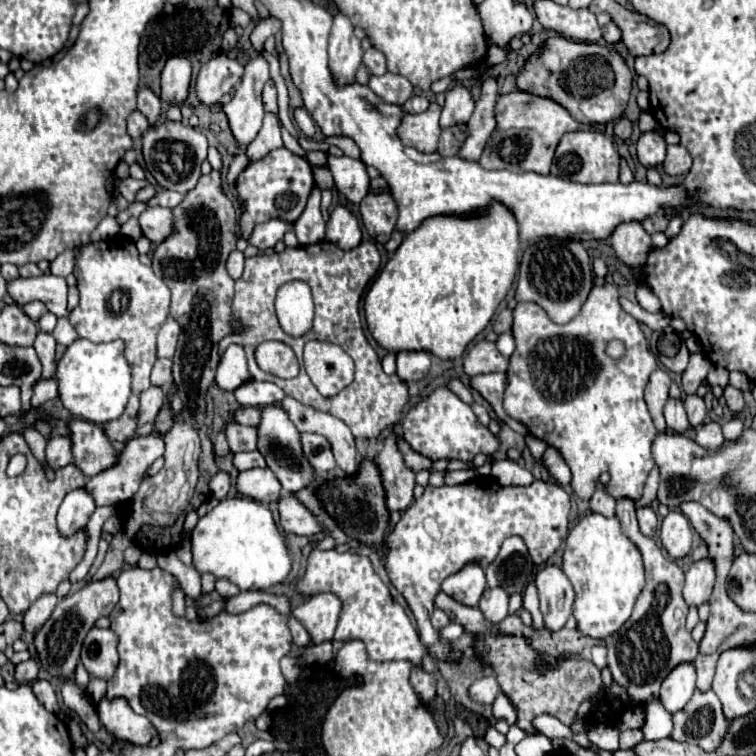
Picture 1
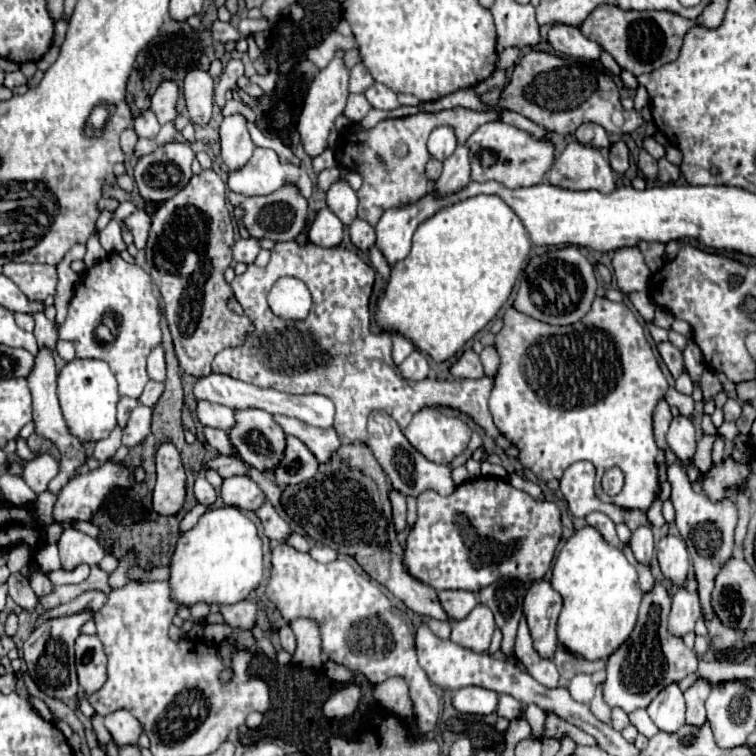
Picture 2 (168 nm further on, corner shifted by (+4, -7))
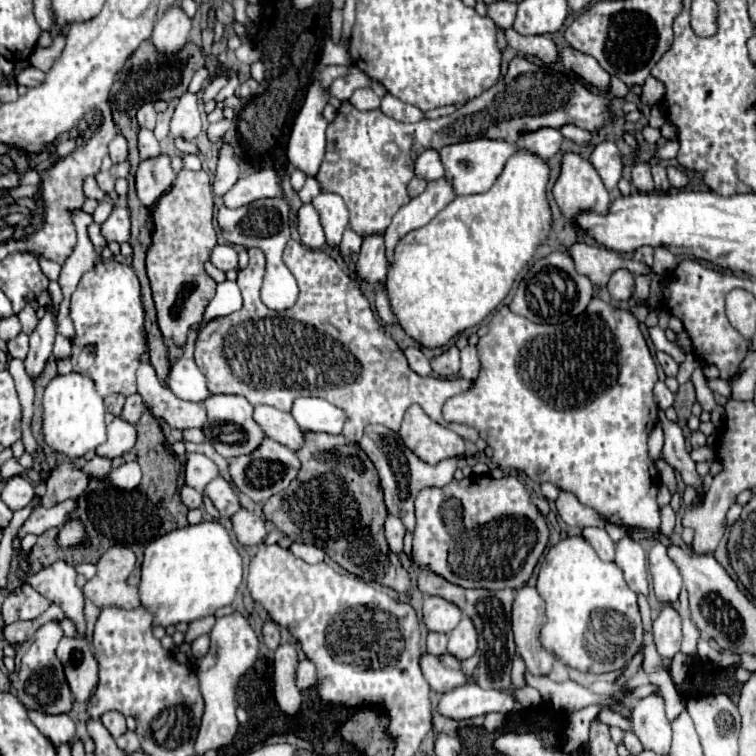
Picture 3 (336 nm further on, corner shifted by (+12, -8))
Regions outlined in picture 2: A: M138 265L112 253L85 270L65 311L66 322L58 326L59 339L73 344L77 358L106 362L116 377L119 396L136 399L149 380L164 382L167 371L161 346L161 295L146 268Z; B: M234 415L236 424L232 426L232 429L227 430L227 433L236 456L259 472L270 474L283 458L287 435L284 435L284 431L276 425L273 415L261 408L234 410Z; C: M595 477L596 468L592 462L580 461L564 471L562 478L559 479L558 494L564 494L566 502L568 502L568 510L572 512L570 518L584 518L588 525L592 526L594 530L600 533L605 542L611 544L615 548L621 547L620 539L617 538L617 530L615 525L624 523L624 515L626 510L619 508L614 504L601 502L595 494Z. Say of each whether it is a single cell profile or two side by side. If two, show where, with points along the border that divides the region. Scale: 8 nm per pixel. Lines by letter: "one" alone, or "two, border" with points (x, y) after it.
A: two, border (160, 345), (146, 358), (146, 372), (149, 379)
B: one
C: two, border (586, 518), (592, 511), (601, 511), (610, 518), (614, 525)

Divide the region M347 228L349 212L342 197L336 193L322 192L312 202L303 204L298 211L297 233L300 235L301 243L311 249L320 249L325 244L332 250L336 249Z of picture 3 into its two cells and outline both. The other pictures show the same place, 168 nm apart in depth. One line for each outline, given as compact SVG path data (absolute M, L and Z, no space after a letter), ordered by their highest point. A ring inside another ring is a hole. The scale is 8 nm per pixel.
M322 192L313 199L312 205L320 212L327 246L336 249L345 229L349 228L346 203L336 193Z
M312 202L303 204L298 211L297 233L300 235L301 243L311 249L320 249L326 244L320 212Z

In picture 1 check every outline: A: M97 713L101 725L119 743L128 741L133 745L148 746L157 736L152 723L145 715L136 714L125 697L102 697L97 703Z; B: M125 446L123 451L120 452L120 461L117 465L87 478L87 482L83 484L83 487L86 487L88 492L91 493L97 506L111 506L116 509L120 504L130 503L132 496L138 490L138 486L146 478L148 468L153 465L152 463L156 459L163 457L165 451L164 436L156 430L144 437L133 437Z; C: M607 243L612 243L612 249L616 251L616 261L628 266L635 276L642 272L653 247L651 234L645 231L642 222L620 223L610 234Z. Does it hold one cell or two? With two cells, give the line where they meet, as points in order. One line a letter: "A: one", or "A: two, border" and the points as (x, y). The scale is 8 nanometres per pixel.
A: one
B: one
C: one

